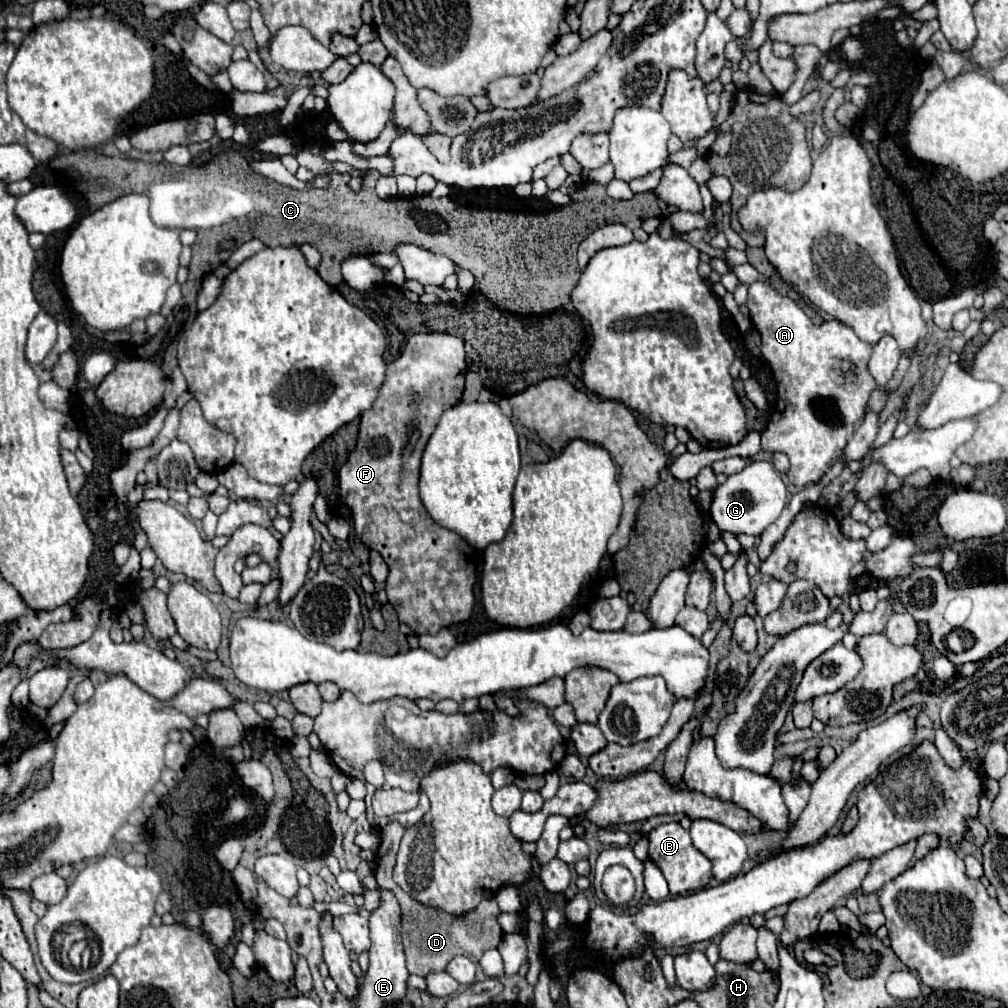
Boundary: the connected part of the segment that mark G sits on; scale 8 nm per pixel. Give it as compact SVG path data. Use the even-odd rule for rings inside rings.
M751 462L747 464L745 470L729 476L727 482L715 490L715 496L711 502L711 518L723 532L761 536L763 530L769 524L773 524L783 512L785 500L787 500L787 490L779 472L773 468L773 464Z

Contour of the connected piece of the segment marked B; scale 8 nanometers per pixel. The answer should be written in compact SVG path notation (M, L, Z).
M677 822L659 824L649 832L649 860L653 860L657 868L663 872L673 896L701 890L711 880L711 862L699 850L695 850L689 832L681 828Z

